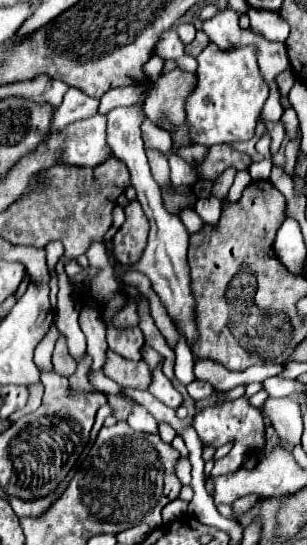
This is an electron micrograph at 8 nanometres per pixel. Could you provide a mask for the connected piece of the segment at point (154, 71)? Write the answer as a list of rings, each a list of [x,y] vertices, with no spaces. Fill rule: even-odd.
[[[154,55],[146,65],[144,65],[144,71],[148,75],[148,79],[154,83],[160,75],[162,75],[162,69],[164,69],[164,59],[160,55]]]

